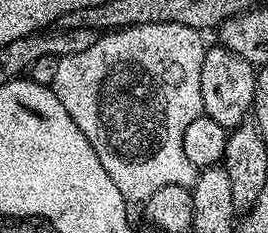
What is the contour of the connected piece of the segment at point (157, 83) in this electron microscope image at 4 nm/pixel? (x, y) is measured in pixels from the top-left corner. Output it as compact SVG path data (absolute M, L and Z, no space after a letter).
M149 23L99 34L96 45L91 45L89 49L83 49L81 53L72 53L72 57L58 60L52 90L56 93L56 97L60 97L60 105L64 105L64 109L68 109L68 113L72 113L72 121L76 121L76 125L80 125L80 133L84 133L84 137L88 137L92 149L96 149L96 157L100 157L100 165L104 165L108 177L112 177L116 189L120 189L120 193L131 204L141 204L148 197L152 197L152 193L156 193L156 189L164 189L164 185L184 185L193 188L194 182L198 180L200 168L192 165L192 161L188 161L188 156L184 153L184 129L188 129L188 125L192 125L192 121L196 121L196 117L204 114L200 97L200 69L204 65L208 43L207 40L202 39L205 39L203 32L198 31L195 27L179 23Z

